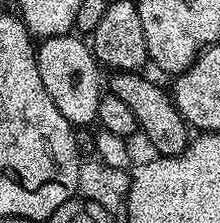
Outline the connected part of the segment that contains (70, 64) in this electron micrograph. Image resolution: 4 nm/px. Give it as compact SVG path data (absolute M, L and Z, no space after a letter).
M74 34L43 39L35 56L37 69L48 96L55 103L66 121L73 127L91 127L98 117L99 102L102 97L100 90L100 66L94 57L91 47L86 45Z

